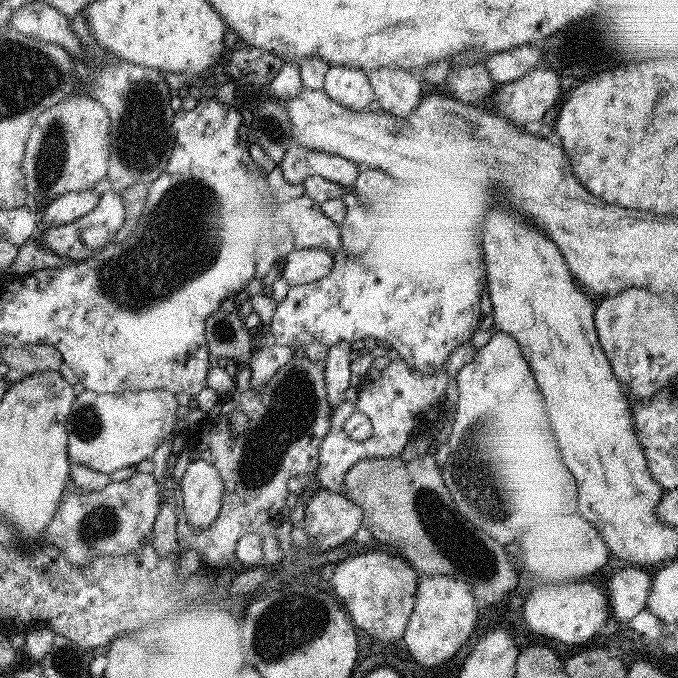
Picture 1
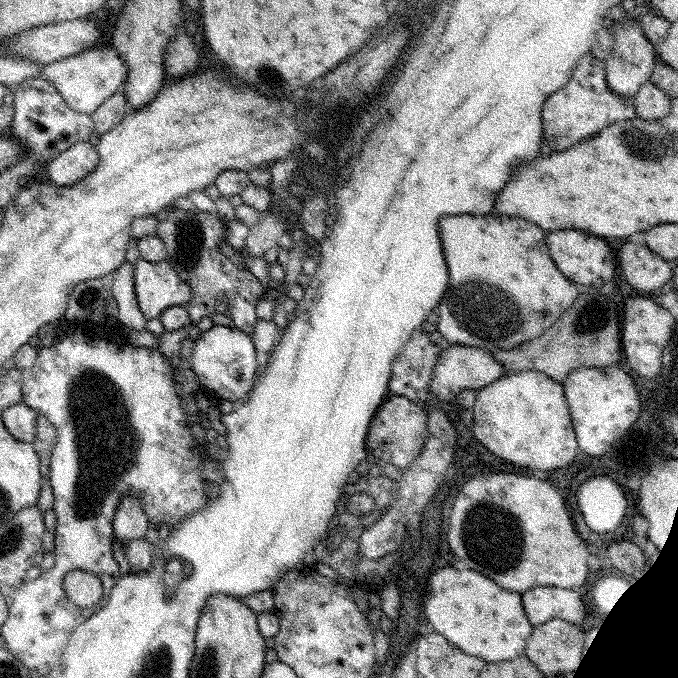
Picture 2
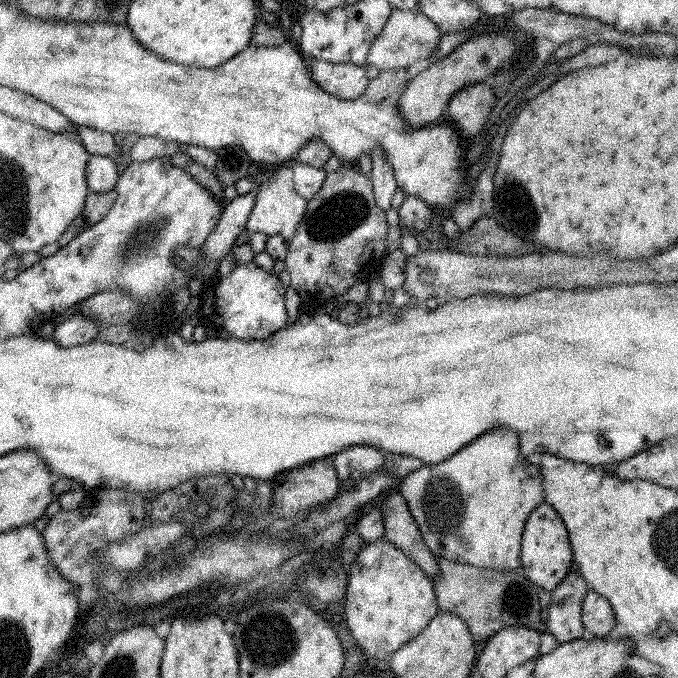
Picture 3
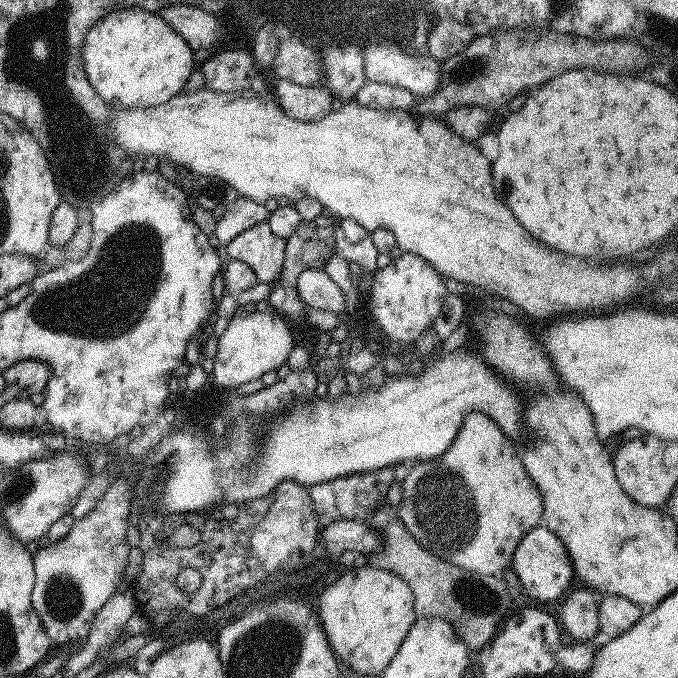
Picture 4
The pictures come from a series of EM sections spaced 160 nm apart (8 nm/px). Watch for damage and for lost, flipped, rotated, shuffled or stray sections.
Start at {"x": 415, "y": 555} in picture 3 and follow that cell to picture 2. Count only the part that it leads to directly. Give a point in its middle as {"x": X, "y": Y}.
{"x": 459, "y": 367}

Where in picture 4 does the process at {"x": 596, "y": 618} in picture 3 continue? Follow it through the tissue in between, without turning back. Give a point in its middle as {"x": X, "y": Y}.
{"x": 616, "y": 616}

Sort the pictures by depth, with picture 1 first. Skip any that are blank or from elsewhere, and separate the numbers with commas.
1, 4, 2, 3

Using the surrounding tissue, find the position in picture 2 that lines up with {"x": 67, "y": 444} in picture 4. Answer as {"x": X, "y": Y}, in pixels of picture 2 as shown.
{"x": 206, "y": 559}

